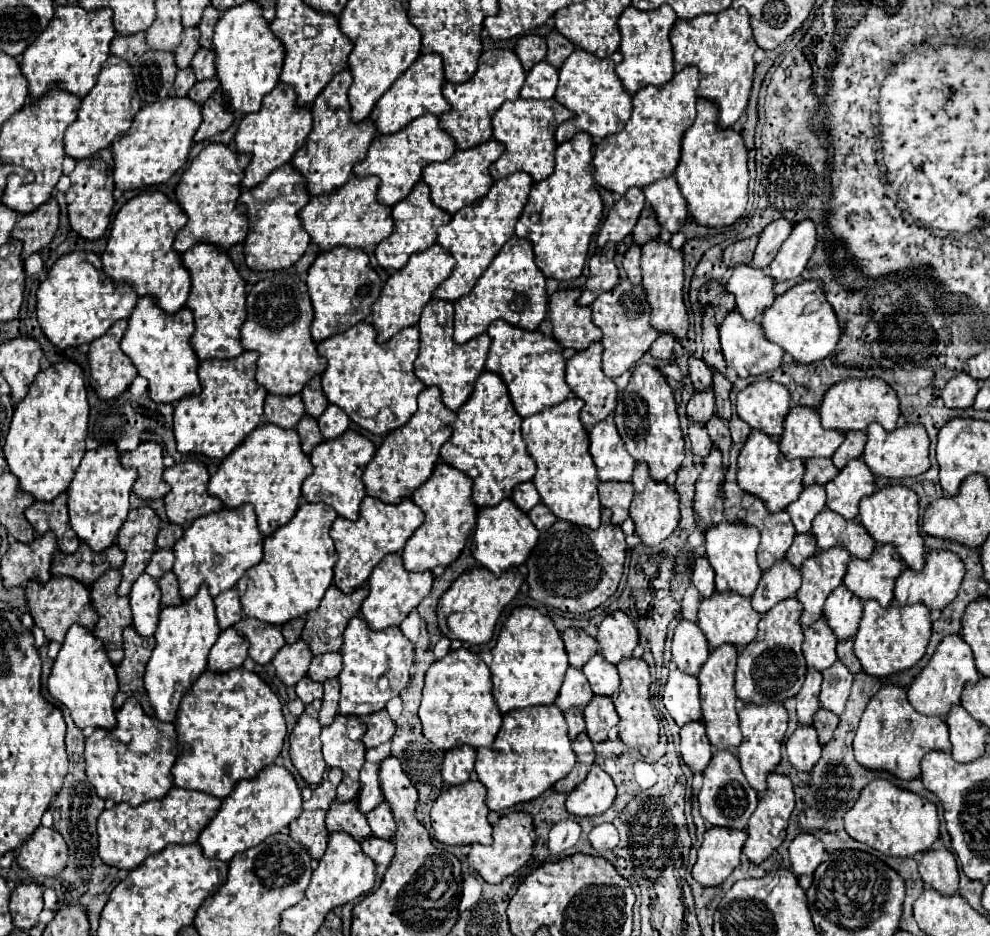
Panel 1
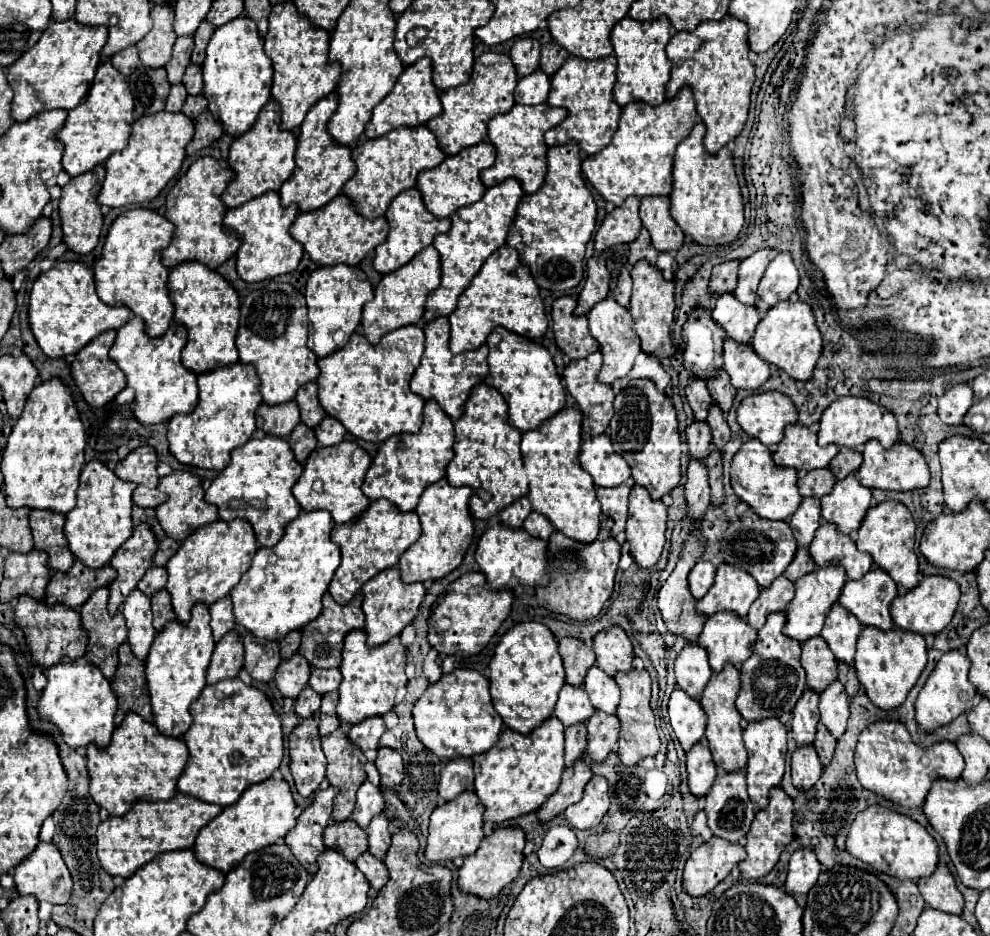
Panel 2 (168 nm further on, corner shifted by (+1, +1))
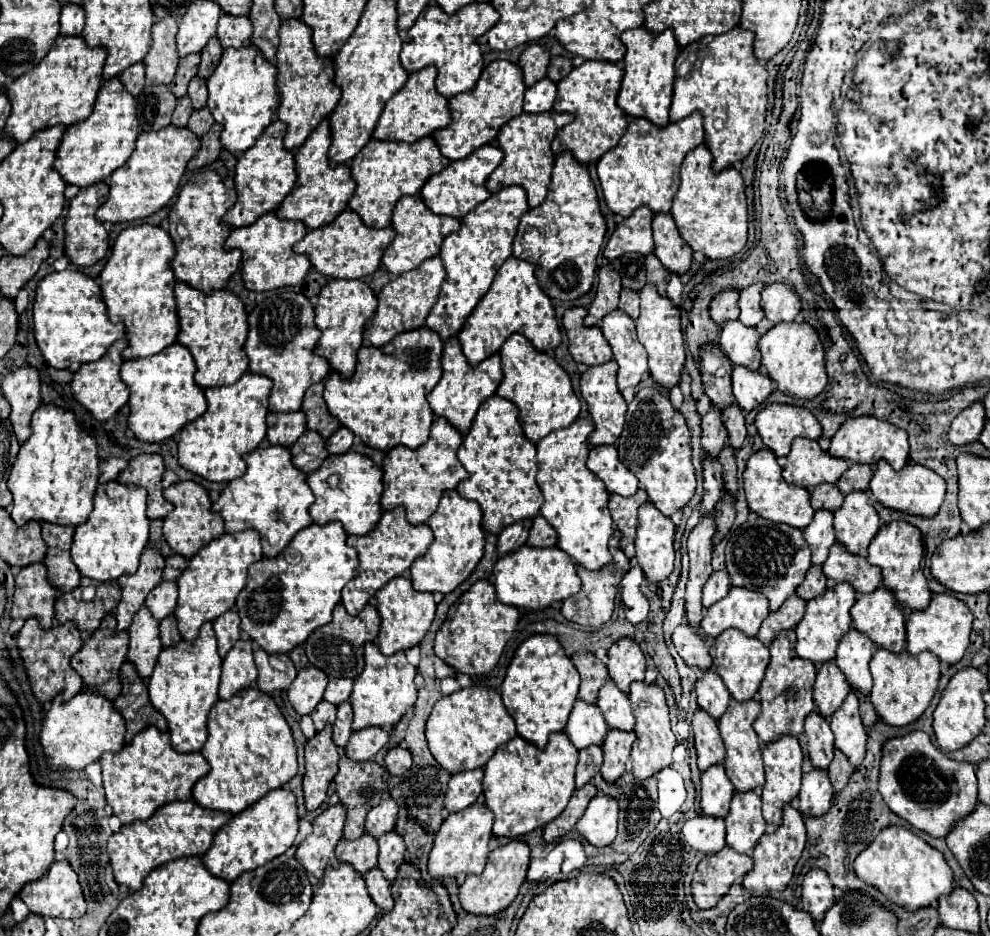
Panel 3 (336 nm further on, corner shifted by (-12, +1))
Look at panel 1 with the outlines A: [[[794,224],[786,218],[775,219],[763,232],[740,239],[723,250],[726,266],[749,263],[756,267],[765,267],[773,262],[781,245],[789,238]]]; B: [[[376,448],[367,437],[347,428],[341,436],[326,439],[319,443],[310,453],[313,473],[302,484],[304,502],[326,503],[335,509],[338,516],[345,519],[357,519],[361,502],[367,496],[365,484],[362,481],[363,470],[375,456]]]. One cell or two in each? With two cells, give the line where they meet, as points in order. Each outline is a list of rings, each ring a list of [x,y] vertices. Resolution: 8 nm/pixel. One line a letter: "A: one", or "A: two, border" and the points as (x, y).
A: two, border (760, 234), (754, 248), (751, 261)
B: one

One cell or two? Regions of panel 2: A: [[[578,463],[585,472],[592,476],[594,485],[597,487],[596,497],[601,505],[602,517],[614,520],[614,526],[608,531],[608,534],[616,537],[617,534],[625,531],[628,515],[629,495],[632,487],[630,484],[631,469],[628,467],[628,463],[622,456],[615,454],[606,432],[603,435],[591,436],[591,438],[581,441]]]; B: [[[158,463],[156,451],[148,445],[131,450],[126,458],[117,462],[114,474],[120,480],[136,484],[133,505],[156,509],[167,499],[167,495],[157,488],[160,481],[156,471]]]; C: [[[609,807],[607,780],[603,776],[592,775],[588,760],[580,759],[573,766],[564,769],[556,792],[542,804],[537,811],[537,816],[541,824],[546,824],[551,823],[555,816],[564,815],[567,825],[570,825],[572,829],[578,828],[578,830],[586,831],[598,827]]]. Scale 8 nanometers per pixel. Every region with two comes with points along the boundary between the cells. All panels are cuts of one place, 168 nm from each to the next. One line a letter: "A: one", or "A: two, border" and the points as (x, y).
A: two, border (629, 482), (623, 482), (613, 487), (597, 487)
B: one
C: two, border (592, 775), (585, 784), (582, 796), (572, 803), (563, 814)

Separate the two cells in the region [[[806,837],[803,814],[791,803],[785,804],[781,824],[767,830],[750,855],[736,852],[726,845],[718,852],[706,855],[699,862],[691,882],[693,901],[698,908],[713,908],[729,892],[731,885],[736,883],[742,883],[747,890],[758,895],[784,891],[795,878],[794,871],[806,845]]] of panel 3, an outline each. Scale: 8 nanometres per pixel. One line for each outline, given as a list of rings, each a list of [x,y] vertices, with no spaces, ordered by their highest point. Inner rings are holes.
[[[791,803],[785,804],[781,824],[767,830],[766,835],[761,836],[755,845],[751,853],[754,865],[752,870],[742,878],[742,886],[758,895],[784,891],[795,878],[794,871],[806,845],[806,837],[807,830],[803,814]]]
[[[726,845],[714,854],[706,855],[693,874],[691,892],[698,908],[710,909],[725,897],[732,884],[742,883],[754,865],[752,855],[736,852]]]

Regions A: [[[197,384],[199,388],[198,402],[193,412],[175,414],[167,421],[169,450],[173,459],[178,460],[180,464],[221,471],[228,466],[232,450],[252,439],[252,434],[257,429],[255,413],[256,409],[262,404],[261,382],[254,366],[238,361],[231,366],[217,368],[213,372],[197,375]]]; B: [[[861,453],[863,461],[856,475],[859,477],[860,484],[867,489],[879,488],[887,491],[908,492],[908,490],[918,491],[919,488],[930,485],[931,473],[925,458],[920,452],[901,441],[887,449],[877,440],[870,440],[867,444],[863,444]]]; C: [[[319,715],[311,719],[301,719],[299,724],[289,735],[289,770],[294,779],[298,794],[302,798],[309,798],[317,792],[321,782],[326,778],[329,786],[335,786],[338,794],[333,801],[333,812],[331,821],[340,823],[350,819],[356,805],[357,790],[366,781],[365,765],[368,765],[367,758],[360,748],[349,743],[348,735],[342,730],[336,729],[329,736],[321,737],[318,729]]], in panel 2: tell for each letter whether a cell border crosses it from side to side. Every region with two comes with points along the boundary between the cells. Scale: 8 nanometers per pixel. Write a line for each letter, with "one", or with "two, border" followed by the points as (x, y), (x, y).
A: one
B: one
C: two, border (321, 737), (320, 745), (326, 758), (326, 777)

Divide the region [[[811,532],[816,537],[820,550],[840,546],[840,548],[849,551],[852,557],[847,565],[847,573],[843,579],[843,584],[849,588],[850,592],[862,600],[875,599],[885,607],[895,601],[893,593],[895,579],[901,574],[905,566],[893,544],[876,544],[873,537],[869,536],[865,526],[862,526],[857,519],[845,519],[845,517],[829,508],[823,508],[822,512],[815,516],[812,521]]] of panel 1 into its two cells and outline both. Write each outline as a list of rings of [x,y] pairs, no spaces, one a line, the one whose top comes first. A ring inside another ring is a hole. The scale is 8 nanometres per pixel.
[[[823,508],[812,521],[811,532],[820,550],[840,546],[859,559],[872,555],[876,541],[858,520],[845,519],[832,509]]]
[[[876,544],[869,558],[851,557],[843,584],[859,599],[875,599],[888,607],[895,601],[895,579],[904,568],[904,562],[893,544]]]

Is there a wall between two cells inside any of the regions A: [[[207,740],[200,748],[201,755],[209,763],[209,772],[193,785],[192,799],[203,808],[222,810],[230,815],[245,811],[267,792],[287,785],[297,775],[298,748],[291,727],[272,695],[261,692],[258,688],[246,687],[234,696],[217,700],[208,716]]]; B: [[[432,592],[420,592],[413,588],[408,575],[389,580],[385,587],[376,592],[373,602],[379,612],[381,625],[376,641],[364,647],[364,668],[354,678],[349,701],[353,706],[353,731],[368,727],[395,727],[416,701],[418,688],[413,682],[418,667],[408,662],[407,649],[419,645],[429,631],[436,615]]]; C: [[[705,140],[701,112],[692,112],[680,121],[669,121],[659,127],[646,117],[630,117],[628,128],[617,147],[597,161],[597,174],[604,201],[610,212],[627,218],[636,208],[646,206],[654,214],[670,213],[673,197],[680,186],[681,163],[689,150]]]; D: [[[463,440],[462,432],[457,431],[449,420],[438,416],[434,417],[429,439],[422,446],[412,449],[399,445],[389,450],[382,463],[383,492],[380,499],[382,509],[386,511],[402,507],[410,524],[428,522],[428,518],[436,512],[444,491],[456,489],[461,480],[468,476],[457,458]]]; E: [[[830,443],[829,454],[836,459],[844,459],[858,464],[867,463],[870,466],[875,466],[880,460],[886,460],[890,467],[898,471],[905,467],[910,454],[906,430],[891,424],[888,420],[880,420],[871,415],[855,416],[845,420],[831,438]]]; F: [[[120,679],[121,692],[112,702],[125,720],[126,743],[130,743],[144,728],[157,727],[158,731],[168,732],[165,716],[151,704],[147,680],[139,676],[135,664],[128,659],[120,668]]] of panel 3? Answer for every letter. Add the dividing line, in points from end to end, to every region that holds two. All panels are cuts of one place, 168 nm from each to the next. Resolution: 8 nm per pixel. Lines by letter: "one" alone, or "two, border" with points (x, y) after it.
A: one
B: two, border (376, 642), (376, 646), (387, 655), (397, 650), (403, 650)
C: one
D: one
E: one
F: one

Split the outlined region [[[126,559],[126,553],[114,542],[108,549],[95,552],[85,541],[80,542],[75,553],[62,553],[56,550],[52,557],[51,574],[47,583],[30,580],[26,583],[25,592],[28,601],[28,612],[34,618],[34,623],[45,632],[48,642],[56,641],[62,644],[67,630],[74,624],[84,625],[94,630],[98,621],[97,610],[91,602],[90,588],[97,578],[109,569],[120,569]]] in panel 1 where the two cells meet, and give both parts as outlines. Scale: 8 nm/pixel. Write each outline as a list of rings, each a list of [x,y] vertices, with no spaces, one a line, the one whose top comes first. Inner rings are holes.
[[[85,541],[80,542],[75,553],[62,553],[56,550],[52,557],[52,576],[73,577],[91,588],[97,578],[109,569],[120,569],[126,553],[114,542],[108,549],[95,552]]]
[[[52,576],[47,583],[30,580],[24,588],[28,612],[34,618],[34,623],[43,629],[48,642],[56,641],[62,644],[67,630],[74,624],[94,630],[98,621],[97,610],[91,602],[90,588],[81,581],[68,576]]]

